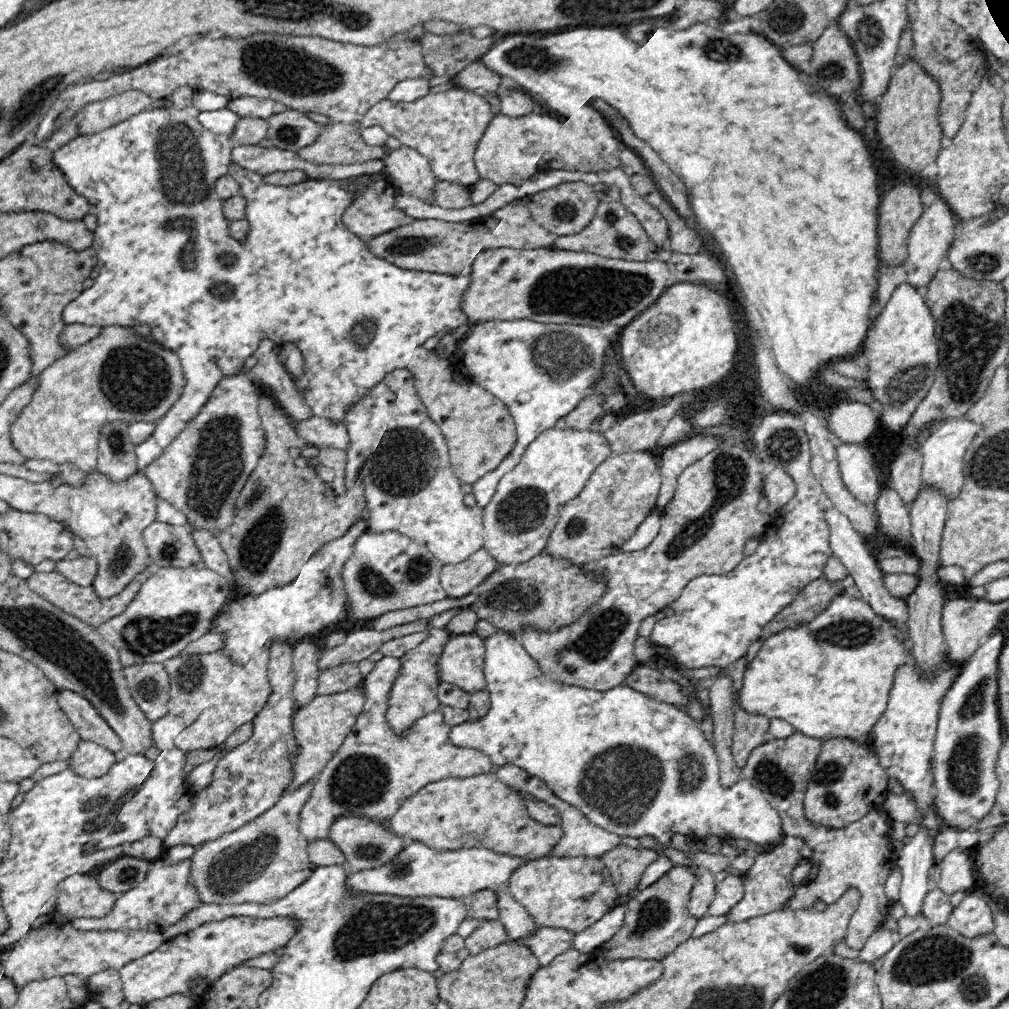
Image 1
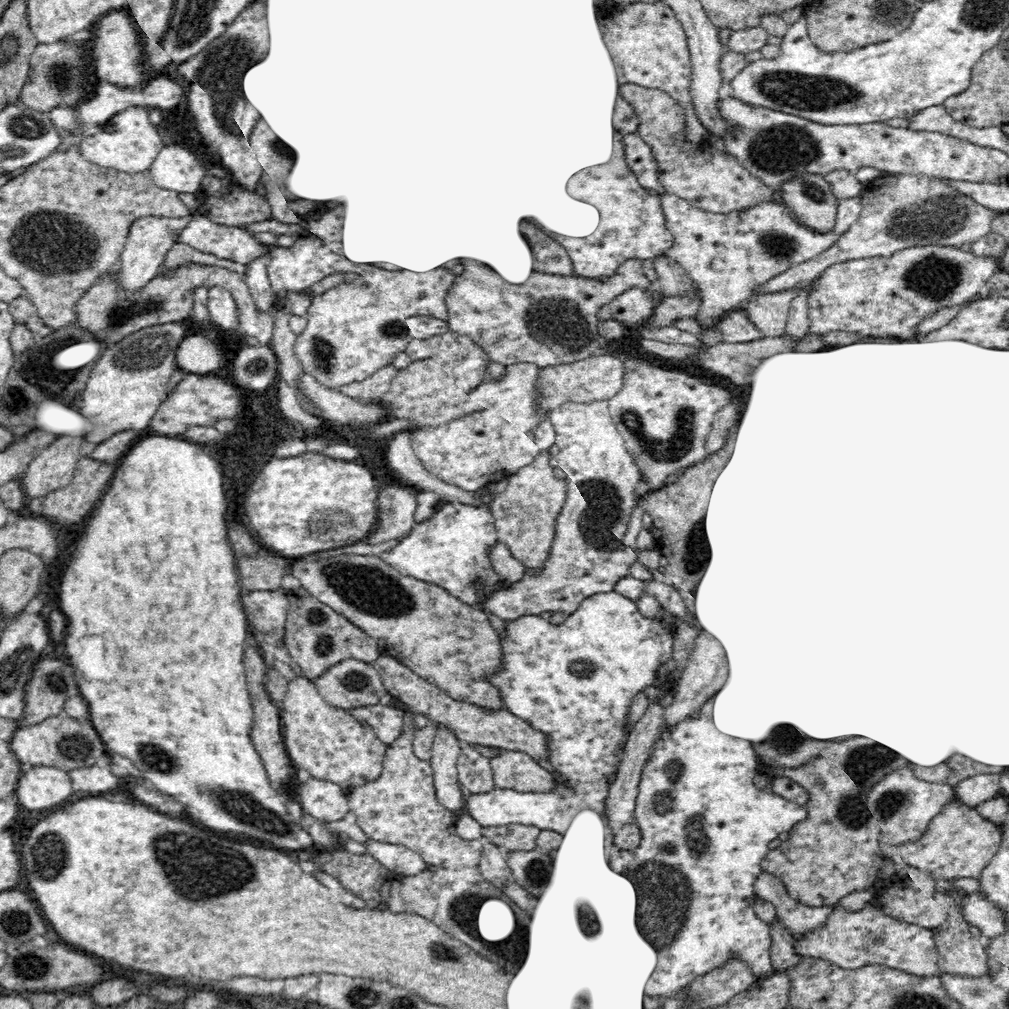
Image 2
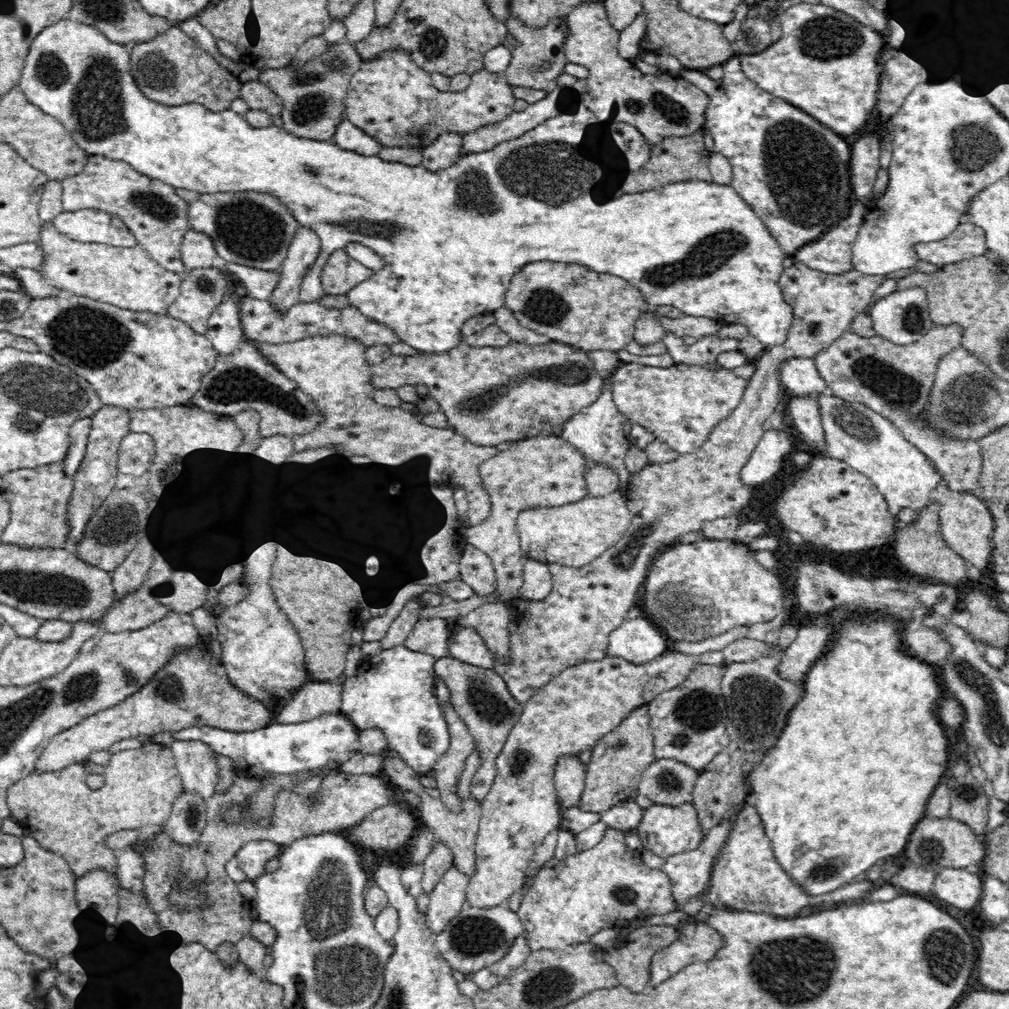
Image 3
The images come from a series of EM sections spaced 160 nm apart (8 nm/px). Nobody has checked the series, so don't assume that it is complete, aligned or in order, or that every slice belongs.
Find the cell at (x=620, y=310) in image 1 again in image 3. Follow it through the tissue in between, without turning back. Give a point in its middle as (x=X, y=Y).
(x=567, y=716)

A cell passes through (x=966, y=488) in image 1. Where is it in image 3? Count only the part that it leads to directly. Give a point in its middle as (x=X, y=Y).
(x=1004, y=325)

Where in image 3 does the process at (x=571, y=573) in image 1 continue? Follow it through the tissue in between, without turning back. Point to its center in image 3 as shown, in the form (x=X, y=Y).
(x=492, y=395)

